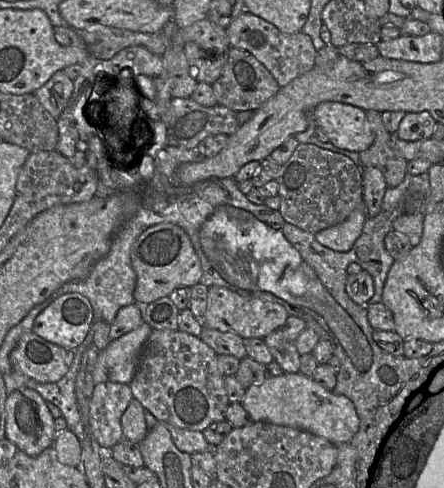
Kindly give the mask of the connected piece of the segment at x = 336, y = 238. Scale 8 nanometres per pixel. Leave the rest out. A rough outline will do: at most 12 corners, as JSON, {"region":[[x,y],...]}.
{"region":[[361,203],[343,222],[317,232],[329,249],[348,252],[367,218]]}

